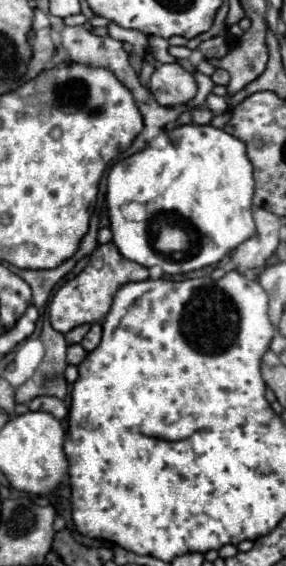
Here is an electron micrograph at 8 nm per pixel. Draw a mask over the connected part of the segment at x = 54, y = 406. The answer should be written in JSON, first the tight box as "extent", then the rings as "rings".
{"extent":[29,396,67,420],"rings":[[[39,396],[39,398],[33,398],[29,402],[29,410],[43,410],[43,412],[49,412],[53,414],[57,420],[63,420],[67,416],[67,406],[63,404],[63,400],[59,398],[53,398],[53,396]]]}

